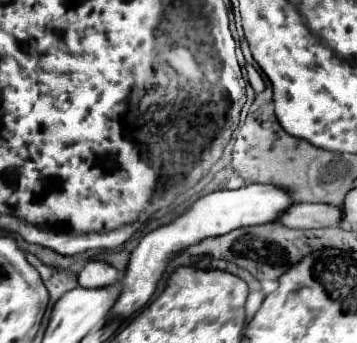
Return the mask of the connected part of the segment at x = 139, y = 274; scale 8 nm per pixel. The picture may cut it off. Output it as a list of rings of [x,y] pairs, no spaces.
[[[247,185],[237,191],[215,191],[211,195],[197,199],[173,223],[163,225],[163,227],[151,231],[149,235],[145,235],[143,241],[137,245],[137,249],[131,253],[131,261],[127,265],[125,277],[119,283],[121,291],[119,291],[117,303],[109,311],[109,317],[123,321],[123,319],[131,317],[133,313],[137,313],[139,309],[143,309],[147,305],[147,301],[151,299],[155,285],[167,267],[167,261],[175,253],[183,251],[189,245],[195,245],[207,237],[225,235],[233,229],[247,227],[247,225],[261,225],[261,223],[275,221],[293,205],[295,205],[295,201],[291,197],[291,191],[287,187],[283,189],[277,185]]]

